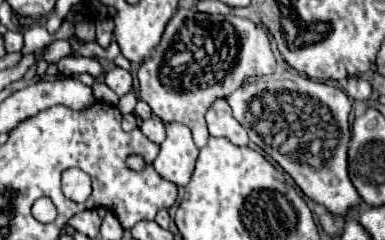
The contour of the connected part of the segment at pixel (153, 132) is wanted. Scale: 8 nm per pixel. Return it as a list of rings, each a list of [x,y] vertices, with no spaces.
[[[155,116],[141,122],[141,132],[155,144],[161,144],[165,140],[165,124]]]

